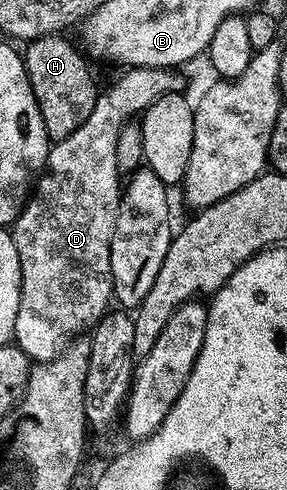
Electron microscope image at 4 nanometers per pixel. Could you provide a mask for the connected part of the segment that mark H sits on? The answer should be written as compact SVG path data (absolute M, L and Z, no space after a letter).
M57 34L27 41L25 48L28 49L23 49L22 52L24 69L30 78L46 134L52 142L70 138L70 134L74 134L74 130L78 130L78 126L82 126L82 122L90 118L90 110L94 110L98 95L96 82L84 65L85 53L79 47L76 49L66 37L67 35Z

